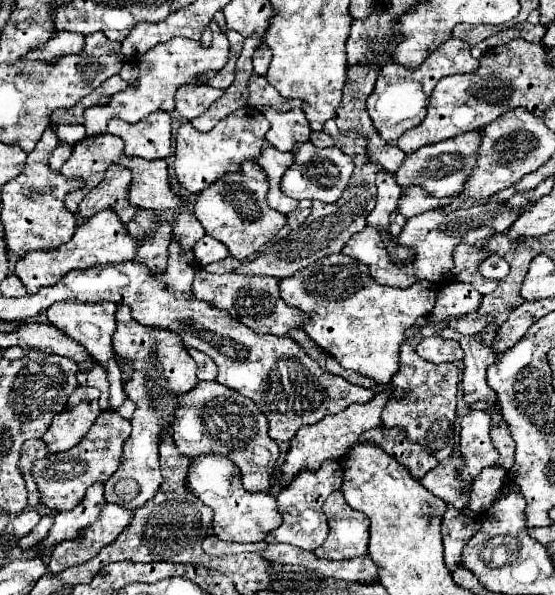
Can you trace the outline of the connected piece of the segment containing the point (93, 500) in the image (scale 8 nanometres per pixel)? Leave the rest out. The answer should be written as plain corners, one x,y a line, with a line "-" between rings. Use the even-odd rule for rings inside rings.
93,484
89,488
89,492
85,494
83,502
69,510
69,512
59,512
47,538
35,546
35,550
49,550
55,544
59,544
61,540
71,540
77,538
87,526
91,526
97,520
97,514
101,512
101,508
105,506
105,498
103,498
103,484

